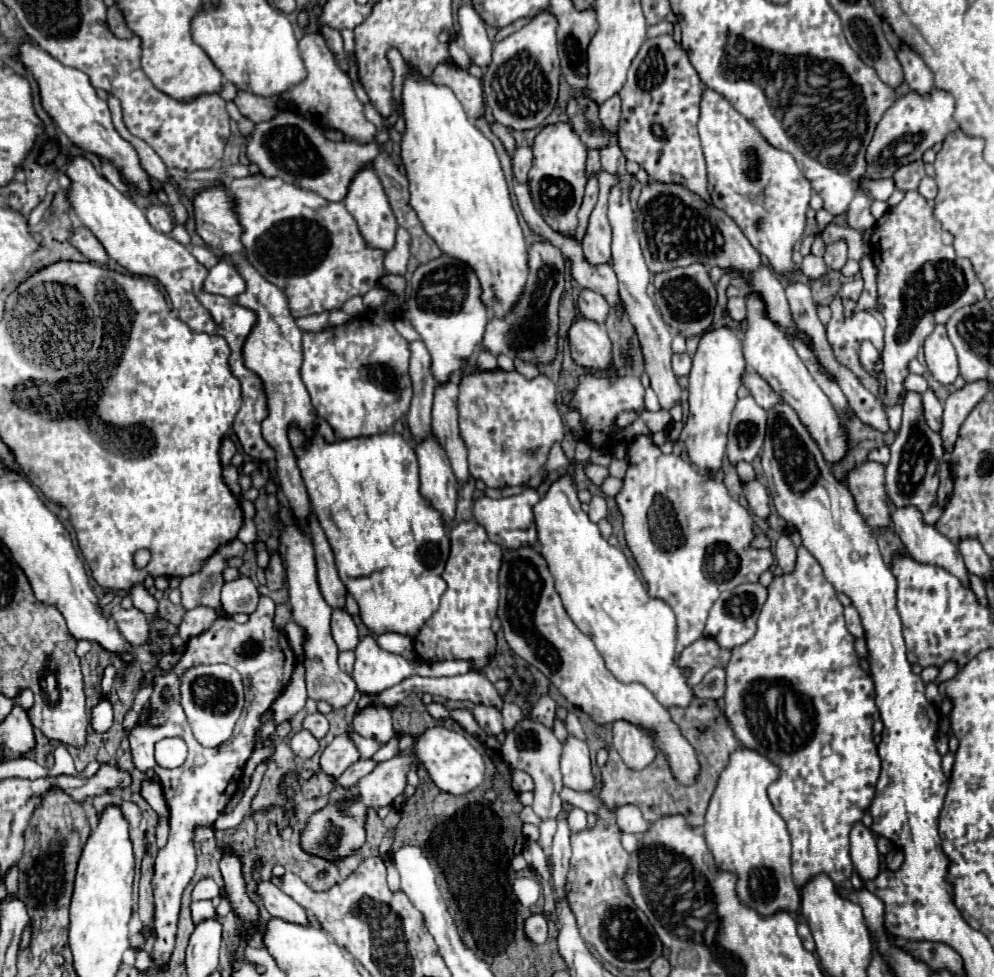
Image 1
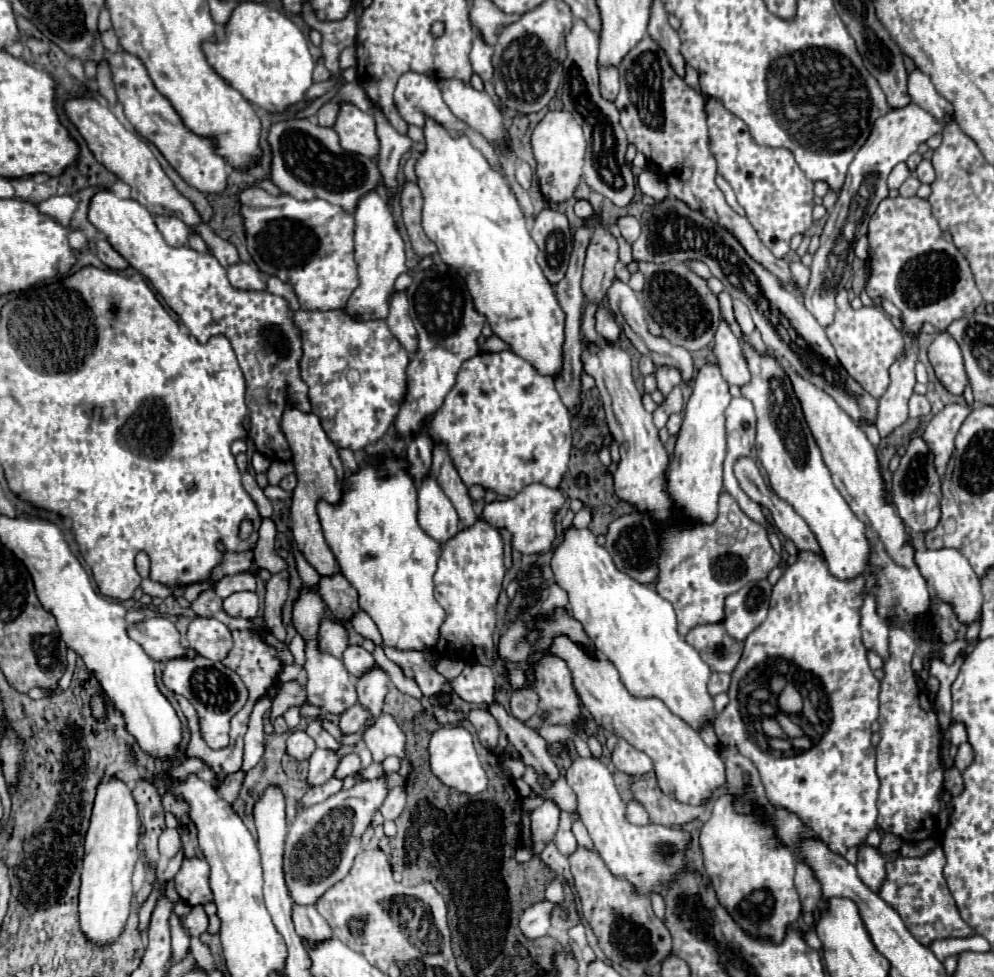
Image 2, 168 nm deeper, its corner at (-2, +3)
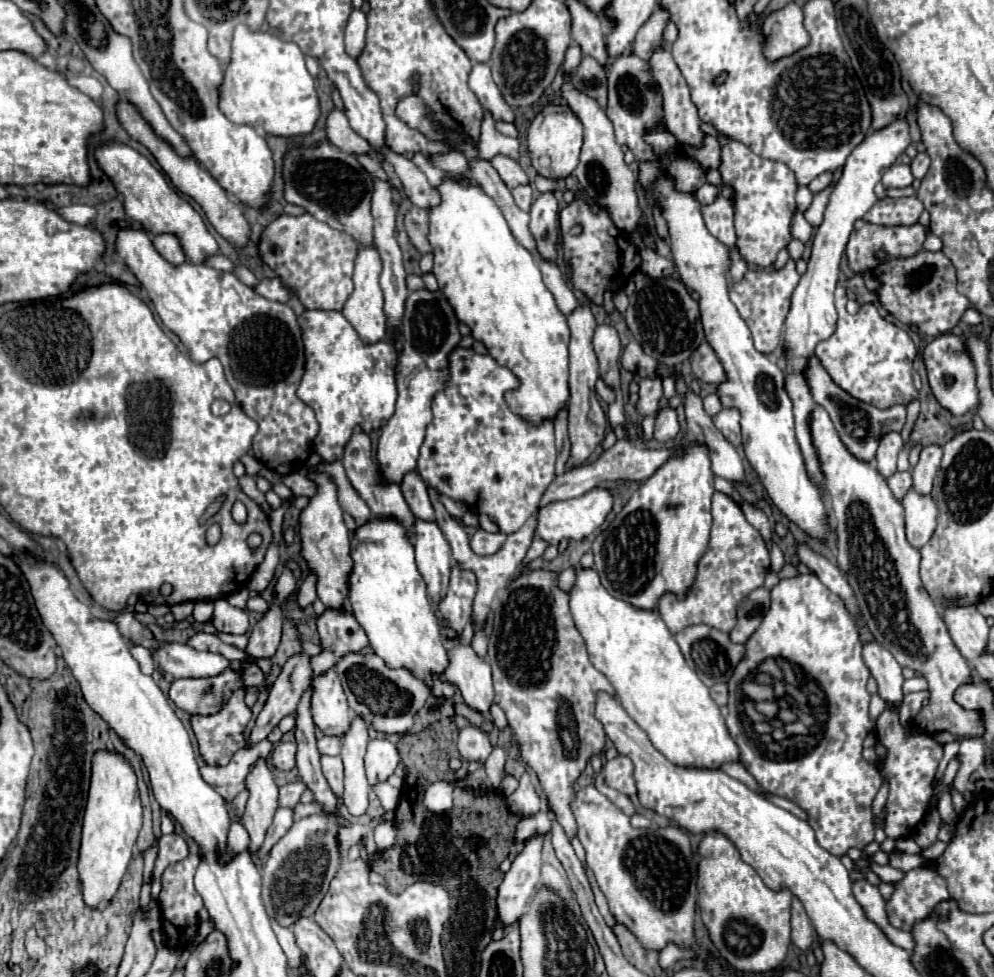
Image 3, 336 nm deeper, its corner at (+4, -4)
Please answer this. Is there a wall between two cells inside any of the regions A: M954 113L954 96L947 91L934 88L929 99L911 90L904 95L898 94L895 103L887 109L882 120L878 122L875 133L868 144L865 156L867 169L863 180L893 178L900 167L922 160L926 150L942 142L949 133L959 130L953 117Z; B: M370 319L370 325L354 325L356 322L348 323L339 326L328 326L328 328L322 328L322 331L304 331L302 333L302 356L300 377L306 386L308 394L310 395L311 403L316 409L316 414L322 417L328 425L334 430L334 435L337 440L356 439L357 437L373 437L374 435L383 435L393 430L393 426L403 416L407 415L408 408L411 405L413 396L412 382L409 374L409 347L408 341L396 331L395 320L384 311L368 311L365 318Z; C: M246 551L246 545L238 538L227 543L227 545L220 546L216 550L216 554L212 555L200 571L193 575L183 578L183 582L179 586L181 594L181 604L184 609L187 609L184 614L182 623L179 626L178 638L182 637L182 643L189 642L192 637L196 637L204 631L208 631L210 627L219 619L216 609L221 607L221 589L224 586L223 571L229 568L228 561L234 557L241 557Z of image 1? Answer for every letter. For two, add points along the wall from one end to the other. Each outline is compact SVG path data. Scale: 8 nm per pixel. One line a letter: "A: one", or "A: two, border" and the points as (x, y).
A: one
B: one
C: two, border (215, 609), (210, 606), (199, 605), (187, 610)

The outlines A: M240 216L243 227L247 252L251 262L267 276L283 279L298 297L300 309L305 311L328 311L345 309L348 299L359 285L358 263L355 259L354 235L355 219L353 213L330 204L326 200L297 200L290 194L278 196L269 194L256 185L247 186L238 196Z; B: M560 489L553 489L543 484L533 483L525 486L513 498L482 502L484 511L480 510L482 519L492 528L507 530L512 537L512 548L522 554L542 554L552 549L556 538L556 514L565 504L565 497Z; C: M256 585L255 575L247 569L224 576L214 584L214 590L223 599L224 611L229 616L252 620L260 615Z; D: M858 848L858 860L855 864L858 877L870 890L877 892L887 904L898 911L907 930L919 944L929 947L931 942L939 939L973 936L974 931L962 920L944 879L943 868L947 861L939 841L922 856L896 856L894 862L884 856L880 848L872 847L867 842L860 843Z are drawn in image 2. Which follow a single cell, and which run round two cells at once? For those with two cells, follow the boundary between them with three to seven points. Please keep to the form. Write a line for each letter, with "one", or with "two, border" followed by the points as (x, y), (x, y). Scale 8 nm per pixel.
A: one
B: one
C: two, border (254, 591), (234, 591), (222, 598)
D: two, border (889, 859), (884, 864), (885, 875), (877, 892)

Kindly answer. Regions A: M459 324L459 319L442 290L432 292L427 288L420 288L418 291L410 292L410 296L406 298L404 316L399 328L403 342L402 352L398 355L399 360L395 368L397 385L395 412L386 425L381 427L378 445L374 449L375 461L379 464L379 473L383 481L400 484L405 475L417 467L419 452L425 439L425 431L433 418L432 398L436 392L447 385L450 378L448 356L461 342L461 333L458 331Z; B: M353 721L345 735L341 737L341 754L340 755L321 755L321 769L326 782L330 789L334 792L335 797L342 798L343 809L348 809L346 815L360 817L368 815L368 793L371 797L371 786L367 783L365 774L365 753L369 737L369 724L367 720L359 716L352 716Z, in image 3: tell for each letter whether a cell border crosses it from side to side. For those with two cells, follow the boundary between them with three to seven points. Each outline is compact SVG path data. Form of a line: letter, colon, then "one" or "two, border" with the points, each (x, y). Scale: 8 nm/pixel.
A: one
B: two, border (339, 755), (342, 761), (342, 797)

